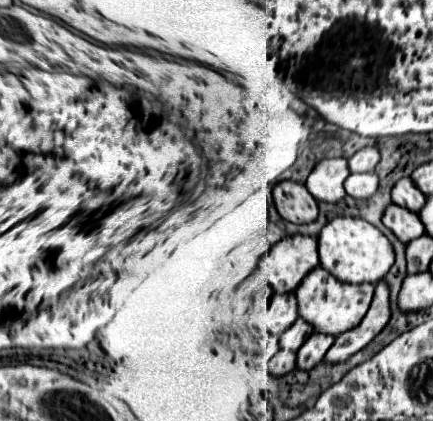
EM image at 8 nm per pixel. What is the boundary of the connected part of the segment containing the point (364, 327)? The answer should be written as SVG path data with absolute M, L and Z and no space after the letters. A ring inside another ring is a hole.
M380 279L376 283L376 291L374 291L374 299L372 305L366 313L366 317L350 331L344 331L336 337L334 345L328 349L324 361L328 363L340 363L348 357L352 357L354 353L358 353L360 349L364 349L390 321L390 291L388 291L388 283L384 279Z

